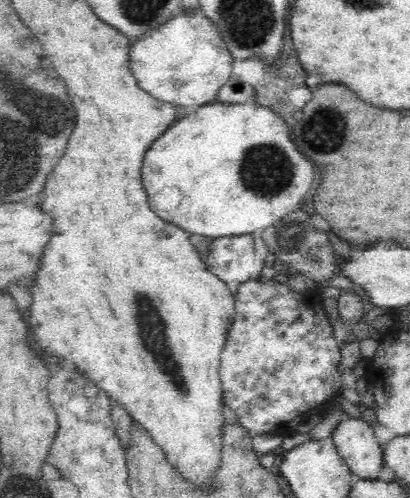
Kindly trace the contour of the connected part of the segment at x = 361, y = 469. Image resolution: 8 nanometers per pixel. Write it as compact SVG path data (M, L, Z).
M346 417L333 434L333 443L352 474L375 479L385 466L384 449L374 436L372 426L361 418Z

